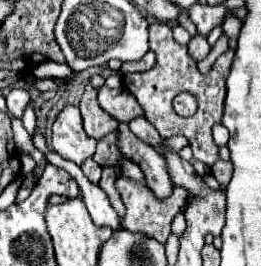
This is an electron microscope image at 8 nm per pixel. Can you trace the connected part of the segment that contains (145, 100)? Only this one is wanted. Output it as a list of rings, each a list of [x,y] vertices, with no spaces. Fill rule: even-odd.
[[[155,22],[149,26],[149,46],[157,54],[157,64],[146,72],[125,74],[125,88],[137,98],[137,102],[145,110],[145,116],[161,132],[163,138],[183,134],[189,140],[189,146],[193,148],[193,158],[201,160],[207,166],[213,166],[219,160],[219,148],[213,142],[211,126],[215,122],[221,122],[221,112],[225,104],[225,80],[233,62],[233,52],[225,52],[223,56],[219,56],[211,72],[203,76],[197,70],[197,62],[187,54],[187,48],[173,40],[169,24]],[[181,92],[191,92],[199,99],[197,112],[189,118],[177,116],[177,112],[173,110],[173,98]]]

